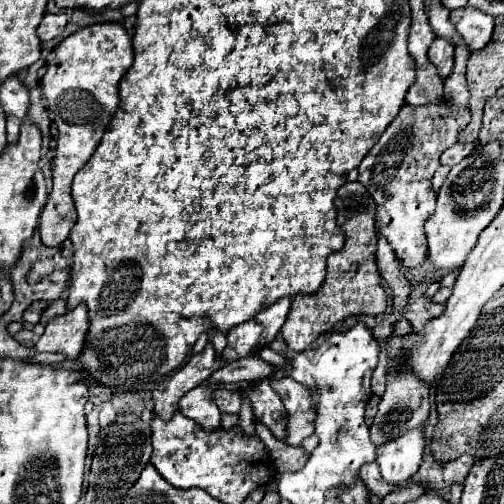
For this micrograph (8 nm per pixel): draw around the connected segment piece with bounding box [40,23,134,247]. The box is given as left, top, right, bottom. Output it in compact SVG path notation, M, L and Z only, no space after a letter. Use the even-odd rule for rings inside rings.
M94 23L68 35L54 51L54 59L40 81L44 105L56 125L56 155L52 161L52 193L40 215L40 237L48 247L60 247L76 225L76 209L70 195L72 177L92 157L104 129L118 109L118 83L132 67L134 49L122 23Z

